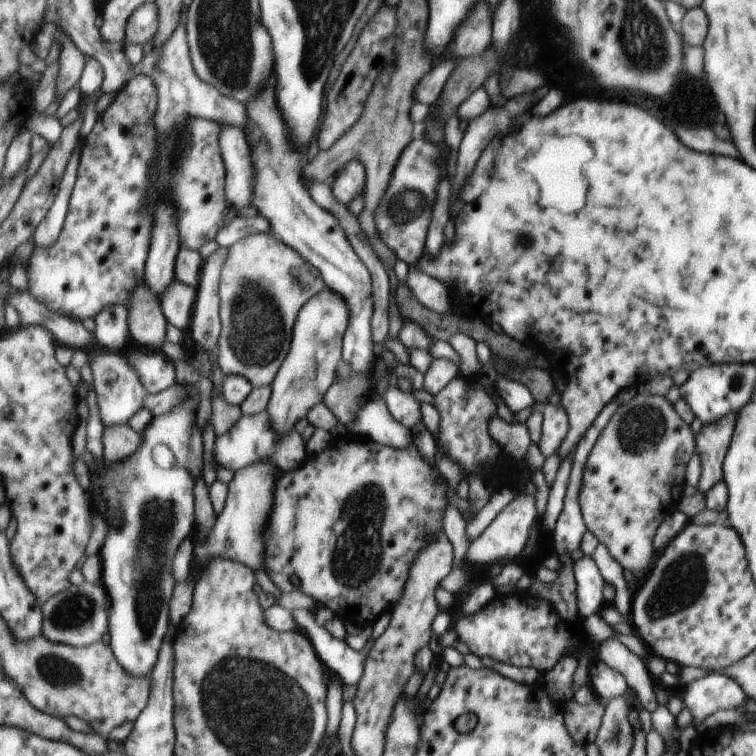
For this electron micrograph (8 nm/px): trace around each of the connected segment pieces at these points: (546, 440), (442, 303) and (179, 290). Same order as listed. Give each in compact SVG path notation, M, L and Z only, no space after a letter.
M545 403L542 408L541 422L541 451L543 458L549 458L557 446L559 446L563 436L567 434L567 415L561 405Z
M409 265L406 273L406 285L413 297L421 306L429 310L442 313L449 309L450 291L438 280L419 272L413 265Z
M178 279L171 282L171 288L173 290L169 290L169 294L165 294L165 298L162 298L163 312L173 326L181 330L189 330L198 297L198 288Z

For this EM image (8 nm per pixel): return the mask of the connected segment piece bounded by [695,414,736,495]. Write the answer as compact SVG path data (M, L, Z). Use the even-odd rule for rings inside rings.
M727 414L697 430L695 443L700 466L697 490L701 494L705 495L715 482L722 480L722 462L733 434L735 417L735 414Z

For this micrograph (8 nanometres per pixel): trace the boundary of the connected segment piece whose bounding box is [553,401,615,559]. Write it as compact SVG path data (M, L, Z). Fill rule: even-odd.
M608 402L595 417L595 420L591 422L591 426L585 430L583 436L581 436L580 441L577 442L575 446L574 453L572 454L571 468L569 468L569 480L567 480L566 492L562 502L562 509L559 513L559 518L555 522L555 528L553 528L553 548L557 554L569 554L574 559L577 554L579 554L579 540L583 536L583 532L586 531L584 525L583 515L580 512L580 490L581 488L581 475L583 470L583 465L585 464L585 459L589 450L595 440L597 440L597 435L603 430L603 427L607 424L611 415L615 412L615 402Z

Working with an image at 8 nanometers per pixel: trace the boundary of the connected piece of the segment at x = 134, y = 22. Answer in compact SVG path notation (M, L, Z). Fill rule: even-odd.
M147 3L136 8L127 22L125 43L147 44L159 30L159 9L157 3Z

